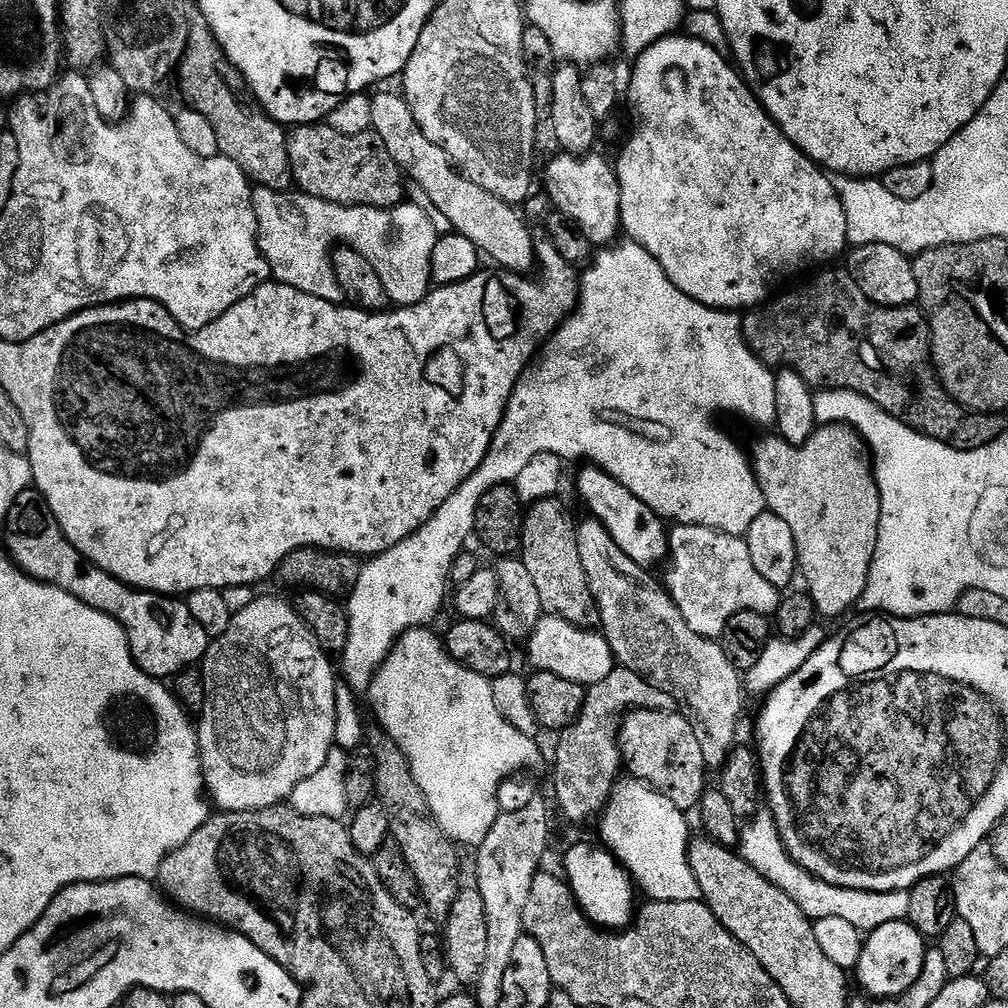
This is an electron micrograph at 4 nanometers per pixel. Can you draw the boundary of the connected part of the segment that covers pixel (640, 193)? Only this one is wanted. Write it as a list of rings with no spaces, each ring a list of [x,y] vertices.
[[[687,34],[667,36],[646,49],[633,63],[636,65],[632,68],[632,81],[628,88],[626,84],[626,100],[632,103],[632,137],[625,142],[620,157],[614,160],[614,167],[620,183],[620,227],[625,233],[628,231],[627,239],[631,243],[642,245],[660,263],[662,270],[666,270],[670,282],[674,282],[674,286],[678,286],[682,294],[694,298],[708,308],[751,310],[769,299],[768,291],[779,272],[788,276],[791,272],[802,271],[803,268],[815,269],[817,266],[827,265],[832,262],[827,260],[840,255],[843,257],[849,243],[846,214],[840,195],[836,193],[835,183],[831,179],[827,180],[829,177],[821,165],[815,164],[792,141],[785,138],[784,131],[760,105],[743,75],[733,67],[730,60],[728,65],[727,59],[729,57],[725,53],[714,50],[706,42],[695,40]]]

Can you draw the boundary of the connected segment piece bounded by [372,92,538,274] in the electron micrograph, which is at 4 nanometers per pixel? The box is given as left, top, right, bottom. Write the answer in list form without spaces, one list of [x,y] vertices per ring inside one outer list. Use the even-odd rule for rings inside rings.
[[[384,92],[381,96],[376,94],[372,96],[372,105],[374,106],[372,126],[376,135],[382,138],[382,142],[386,142],[386,150],[390,150],[394,162],[400,167],[405,177],[411,183],[413,180],[428,195],[429,202],[453,224],[451,227],[457,233],[468,238],[485,257],[488,255],[490,259],[497,260],[500,263],[497,265],[501,269],[521,274],[531,273],[531,268],[533,271],[538,260],[536,255],[537,241],[532,240],[532,232],[528,229],[527,222],[516,213],[519,211],[513,205],[498,199],[494,194],[482,190],[474,182],[470,182],[467,176],[461,174],[456,165],[448,159],[448,155],[438,146],[434,146],[434,142],[430,142],[430,138],[426,138],[426,134],[422,134],[422,130],[403,95],[396,93],[395,96],[392,92]]]

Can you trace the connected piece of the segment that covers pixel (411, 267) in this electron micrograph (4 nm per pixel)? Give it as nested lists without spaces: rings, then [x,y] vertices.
[[[262,187],[253,191],[252,201],[258,222],[256,237],[260,243],[260,252],[270,266],[276,264],[276,208],[280,208],[280,212],[284,212],[288,220],[296,220],[300,228],[308,228],[308,232],[320,232],[320,244],[324,244],[324,236],[334,236],[336,246],[358,250],[382,279],[383,289],[393,305],[416,305],[428,295],[432,286],[431,256],[440,232],[422,207],[411,202],[397,204],[392,208],[346,207],[305,196],[296,190],[275,192]]]

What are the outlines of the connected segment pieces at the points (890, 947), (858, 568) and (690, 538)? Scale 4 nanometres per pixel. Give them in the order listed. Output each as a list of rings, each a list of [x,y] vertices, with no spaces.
[[[907,919],[898,922],[886,922],[886,926],[878,926],[867,933],[864,949],[860,955],[854,976],[860,979],[860,984],[872,996],[880,1000],[899,998],[905,992],[915,989],[918,974],[922,974],[926,938],[918,929],[909,924]]]
[[[846,424],[817,427],[805,444],[791,444],[779,434],[771,435],[750,448],[752,468],[764,491],[767,511],[778,514],[790,526],[790,534],[794,534],[798,572],[808,583],[806,591],[817,613],[821,617],[844,616],[859,605],[866,590],[880,529],[880,491],[868,446],[859,432]]]
[[[682,524],[671,529],[668,550],[670,553],[670,559],[666,564],[668,573],[662,576],[662,583],[694,634],[716,640],[723,637],[726,622],[730,622],[730,618],[734,618],[734,614],[742,610],[754,610],[763,616],[771,617],[780,609],[781,589],[770,586],[770,582],[766,582],[766,578],[762,578],[762,574],[754,570],[754,562],[750,562],[747,539],[731,536],[725,532],[716,532],[713,528]]]

